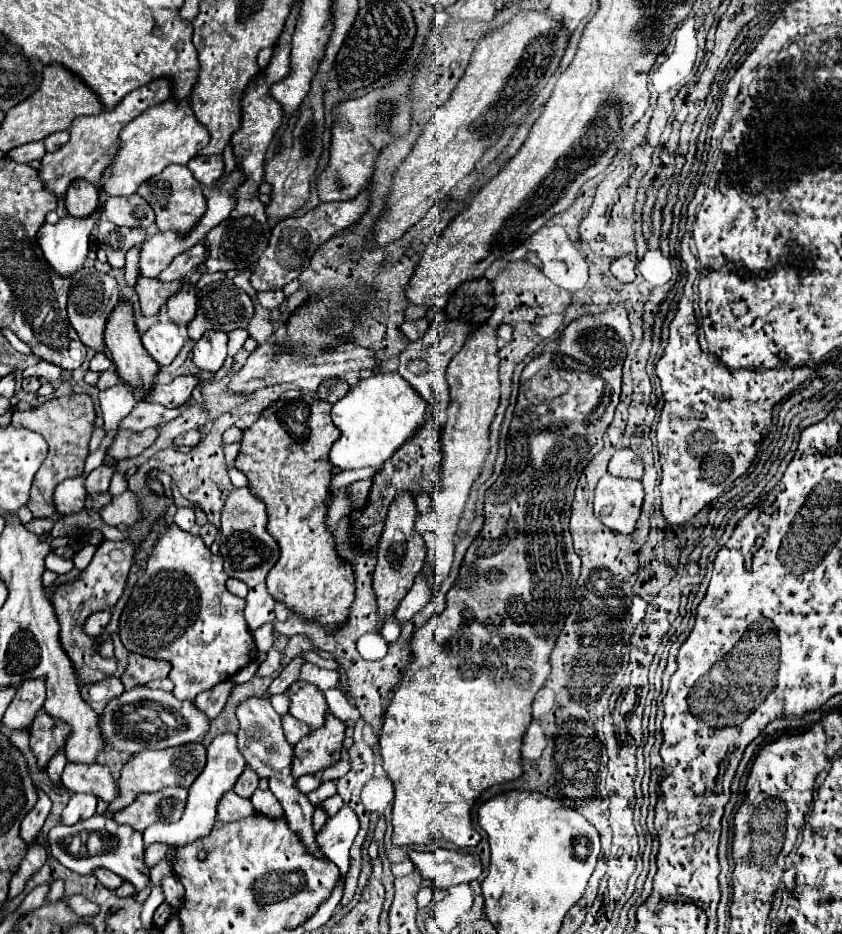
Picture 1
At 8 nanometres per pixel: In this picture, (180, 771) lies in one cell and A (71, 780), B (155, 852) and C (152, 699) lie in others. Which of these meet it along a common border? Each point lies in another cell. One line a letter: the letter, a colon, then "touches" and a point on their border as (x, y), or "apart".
A: touches (117, 792)
B: apart
C: touches (166, 748)

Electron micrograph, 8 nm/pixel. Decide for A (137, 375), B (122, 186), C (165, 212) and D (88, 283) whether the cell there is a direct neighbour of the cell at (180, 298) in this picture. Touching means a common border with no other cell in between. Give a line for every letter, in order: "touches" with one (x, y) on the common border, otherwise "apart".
A: apart
B: apart
C: apart
D: apart

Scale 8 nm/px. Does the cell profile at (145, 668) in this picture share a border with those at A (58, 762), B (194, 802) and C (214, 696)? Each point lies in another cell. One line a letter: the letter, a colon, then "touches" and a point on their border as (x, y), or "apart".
A: apart
B: apart
C: apart

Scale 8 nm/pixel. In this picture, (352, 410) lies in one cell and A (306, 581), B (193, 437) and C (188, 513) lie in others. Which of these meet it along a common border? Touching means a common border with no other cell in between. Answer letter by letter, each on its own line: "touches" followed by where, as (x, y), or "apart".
A: touches (336, 439)
B: apart
C: apart

